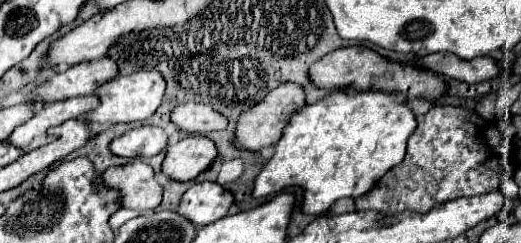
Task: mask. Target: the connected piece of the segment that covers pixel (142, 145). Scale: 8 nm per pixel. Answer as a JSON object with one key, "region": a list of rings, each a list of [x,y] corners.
{"region":[[[140,125],[120,137],[116,137],[108,149],[112,155],[118,157],[154,157],[158,155],[164,147],[166,147],[166,139],[168,135],[164,133],[164,129],[160,127],[152,127],[152,125]]]}

